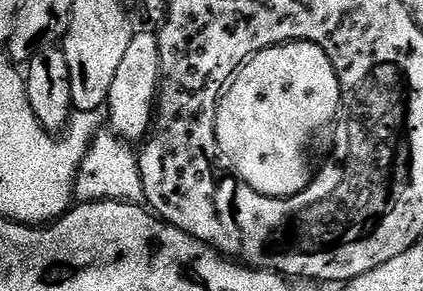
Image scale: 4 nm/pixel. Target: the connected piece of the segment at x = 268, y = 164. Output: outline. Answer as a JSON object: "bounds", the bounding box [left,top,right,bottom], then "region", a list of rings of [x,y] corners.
{"bounds":[216,42,341,196],"region":[[[312,42],[284,43],[256,54],[237,72],[216,109],[216,136],[221,158],[237,178],[263,196],[296,196],[311,183],[308,147],[314,135],[335,120],[340,110],[341,87],[325,51]]]}

